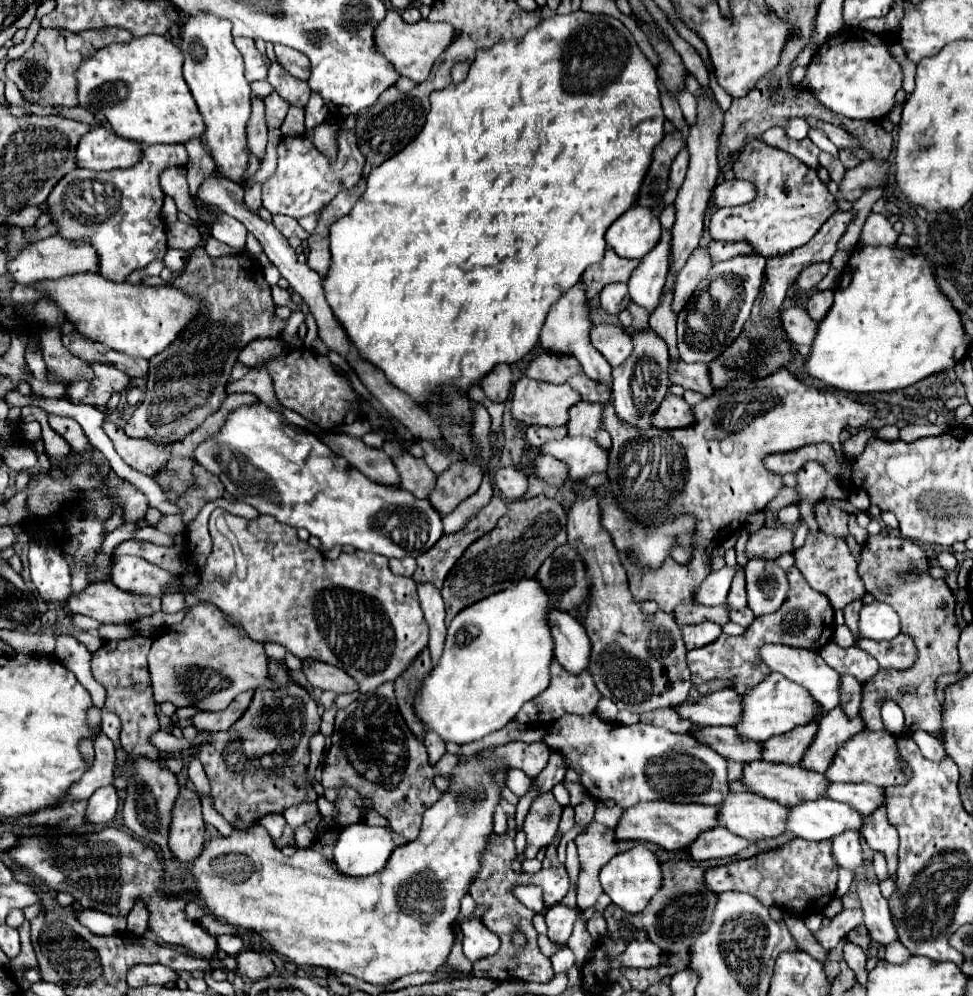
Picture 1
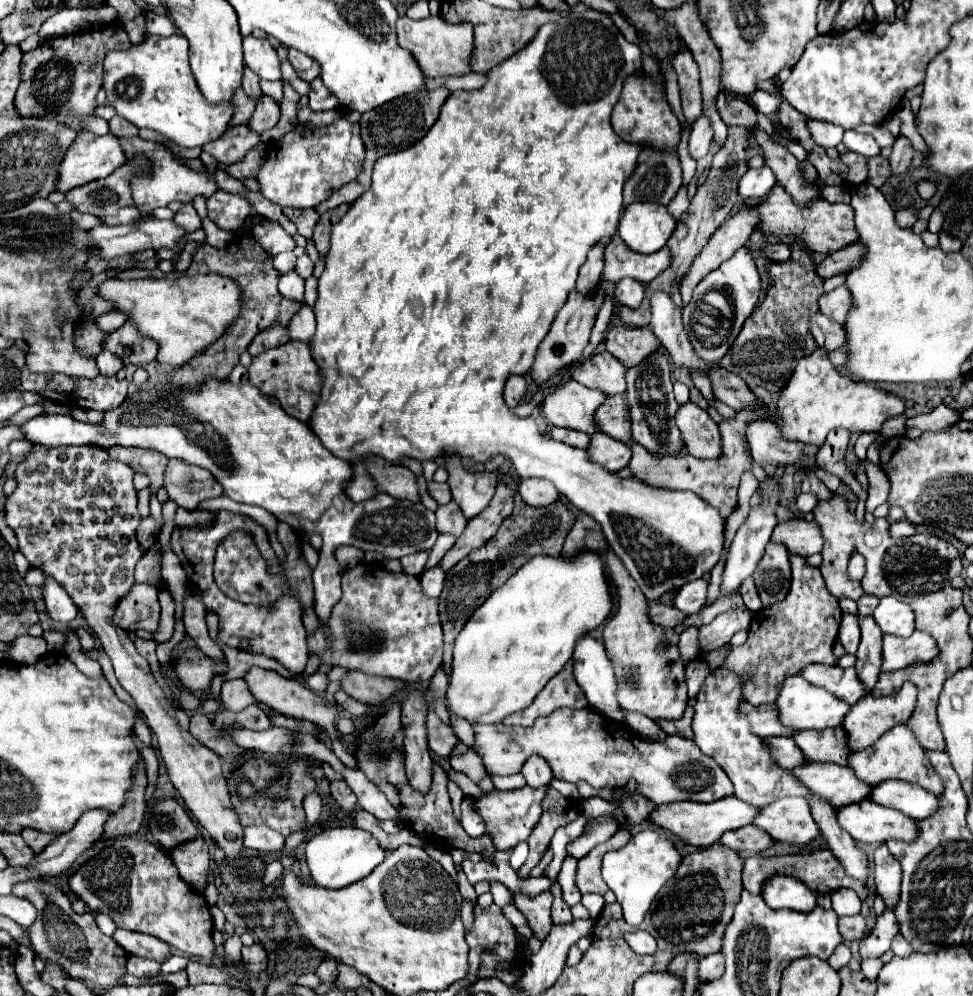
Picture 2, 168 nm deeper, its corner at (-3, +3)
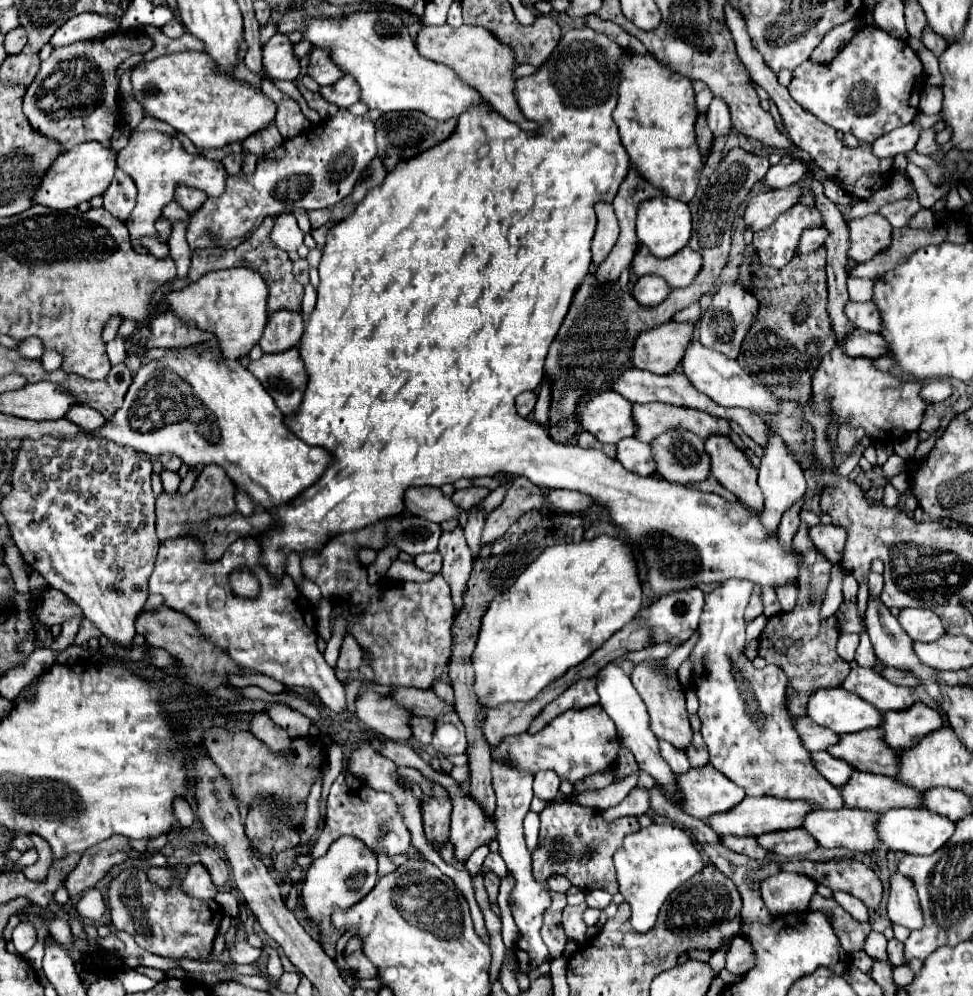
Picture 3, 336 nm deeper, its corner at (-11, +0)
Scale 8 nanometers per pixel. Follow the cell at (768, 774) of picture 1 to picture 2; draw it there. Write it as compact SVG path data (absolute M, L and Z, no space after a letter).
M811 762L807 768L795 768L793 772L799 776L799 780L803 780L803 784L807 784L807 788L811 788L811 792L831 800L835 808L865 800L873 790L873 786L863 784L851 768L843 768L839 764Z

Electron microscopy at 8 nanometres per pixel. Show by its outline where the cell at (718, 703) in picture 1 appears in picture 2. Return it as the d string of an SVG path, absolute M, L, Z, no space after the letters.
M743 702L743 714L749 716L751 726L755 728L755 734L769 738L769 736L795 736L799 730L785 726L779 718L779 710L775 704L759 704L751 706Z

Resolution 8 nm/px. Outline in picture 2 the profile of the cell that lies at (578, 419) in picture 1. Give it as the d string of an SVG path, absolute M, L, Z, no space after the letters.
M615 394L605 400L605 404L595 414L601 430L609 436L615 436L617 440L623 440L625 444L631 442L631 418L627 414L629 404L625 396Z

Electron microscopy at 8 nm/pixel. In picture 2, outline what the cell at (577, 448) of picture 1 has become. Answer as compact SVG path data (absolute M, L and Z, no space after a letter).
M599 432L595 438L591 438L591 448L587 450L591 460L603 464L607 470L611 472L619 472L621 468L625 468L631 460L631 446Z

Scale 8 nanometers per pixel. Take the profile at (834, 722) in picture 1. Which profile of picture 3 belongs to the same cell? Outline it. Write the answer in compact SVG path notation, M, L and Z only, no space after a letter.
M915 703L907 711L885 711L883 723L883 741L893 749L913 747L923 735L941 727L941 717L937 711L923 703Z

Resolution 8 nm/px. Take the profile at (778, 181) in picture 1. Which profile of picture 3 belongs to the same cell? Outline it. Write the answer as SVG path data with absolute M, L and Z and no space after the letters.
M879 213L861 219L851 219L847 221L847 229L851 241L847 255L853 261L867 261L875 257L891 241L891 225Z

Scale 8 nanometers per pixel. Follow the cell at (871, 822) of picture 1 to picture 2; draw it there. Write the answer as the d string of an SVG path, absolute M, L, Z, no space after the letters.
M881 844L875 850L875 894L879 894L889 910L895 910L901 894L901 876L903 870L899 862L887 852L887 844Z

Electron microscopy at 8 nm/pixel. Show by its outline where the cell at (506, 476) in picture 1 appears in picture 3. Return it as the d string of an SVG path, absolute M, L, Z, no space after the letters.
M551 489L547 491L545 499L555 511L565 511L565 513L579 513L593 505L591 497L579 495L577 491L571 489Z

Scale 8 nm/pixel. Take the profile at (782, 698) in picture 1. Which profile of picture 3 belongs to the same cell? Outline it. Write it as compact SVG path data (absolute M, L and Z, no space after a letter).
M843 687L813 691L811 699L807 701L807 715L821 727L827 727L839 735L879 727L883 721L881 711L857 695L851 695Z

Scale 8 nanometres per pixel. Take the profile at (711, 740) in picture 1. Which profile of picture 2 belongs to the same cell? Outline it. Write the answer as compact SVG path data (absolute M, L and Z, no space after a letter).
M767 738L767 744L771 744L771 752L775 752L775 760L779 760L779 764L783 764L783 768L787 770L805 766L809 762L793 738Z

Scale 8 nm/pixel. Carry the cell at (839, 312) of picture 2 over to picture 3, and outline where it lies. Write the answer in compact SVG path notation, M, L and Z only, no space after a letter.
M847 301L845 315L859 329L865 329L865 331L871 331L871 333L881 331L881 327L879 327L879 311L877 311L873 301L867 301L867 303Z

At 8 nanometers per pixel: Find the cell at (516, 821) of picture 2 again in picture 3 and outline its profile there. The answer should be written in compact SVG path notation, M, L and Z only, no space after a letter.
M437 773L435 781L447 789L453 803L449 839L455 845L455 857L467 861L481 843L495 839L495 819L487 819L487 815L479 811L479 803L473 803L471 795L459 795L459 783L451 775Z

